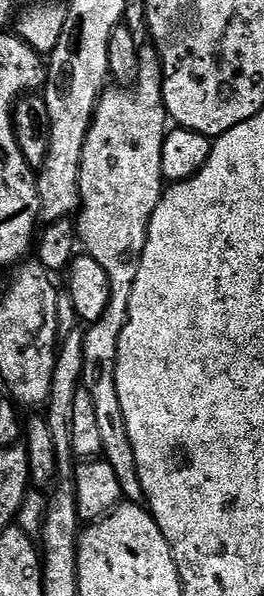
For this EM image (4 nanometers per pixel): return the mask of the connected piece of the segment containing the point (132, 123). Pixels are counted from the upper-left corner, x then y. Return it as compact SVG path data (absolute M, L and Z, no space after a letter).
M154 46L139 48L139 83L151 91L155 99L138 99L129 95L128 90L104 90L103 97L95 106L95 116L85 137L81 153L81 177L79 178L79 202L81 210L77 215L77 239L82 250L105 269L109 277L109 305L96 323L90 324L83 334L85 341L85 369L83 370L82 390L89 393L93 401L93 413L97 417L97 434L101 437L102 458L113 465L113 474L121 485L121 493L128 503L144 502L141 489L141 473L137 473L137 456L133 454L133 441L129 441L129 425L125 425L125 413L121 409L121 397L117 397L117 349L121 333L129 321L129 301L133 297L133 285L137 285L137 269L141 269L141 257L147 244L147 230L153 213L161 201L165 190L165 180L161 169L161 149L163 139L169 130L169 116L163 105L163 65Z

